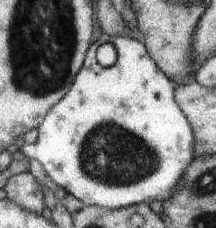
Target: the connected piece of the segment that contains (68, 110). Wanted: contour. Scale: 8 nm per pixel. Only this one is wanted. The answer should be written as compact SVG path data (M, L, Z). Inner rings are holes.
M99 32L97 41L93 42L91 48L88 49L88 57L84 61L84 65L80 69L76 79L67 95L57 103L49 112L46 113L44 120L38 129L38 138L34 144L20 142L17 146L21 153L29 159L35 158L45 169L45 173L57 183L61 189L73 197L77 197L79 201L83 201L85 206L99 206L105 209L119 209L130 205L146 203L148 206L153 200L163 201L170 196L170 191L176 186L181 174L185 171L189 162L196 157L195 155L195 137L192 132L191 123L188 121L187 115L176 104L174 88L177 83L165 75L159 66L152 60L152 56L144 45L144 42L131 36L109 35L105 32ZM103 43L111 43L117 51L117 61L114 65L106 68L97 62L96 51Z

